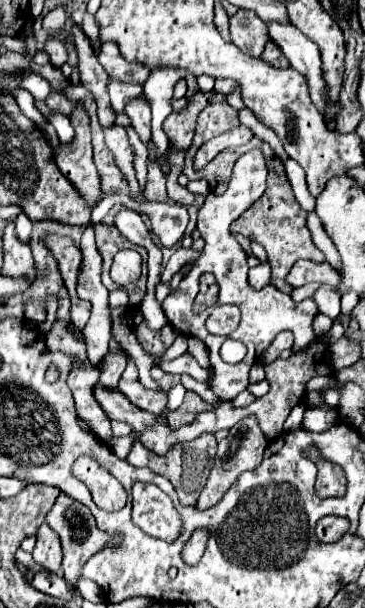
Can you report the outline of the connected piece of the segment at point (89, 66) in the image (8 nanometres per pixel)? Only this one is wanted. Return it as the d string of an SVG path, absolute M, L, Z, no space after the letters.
M73 27L73 37L75 45L79 51L79 73L81 73L81 83L93 93L95 103L97 103L97 113L99 113L99 123L101 127L111 127L115 125L115 113L109 105L107 97L107 85L109 85L109 75L107 71L99 65L91 45L87 45L87 37L83 37L83 31L79 27Z

